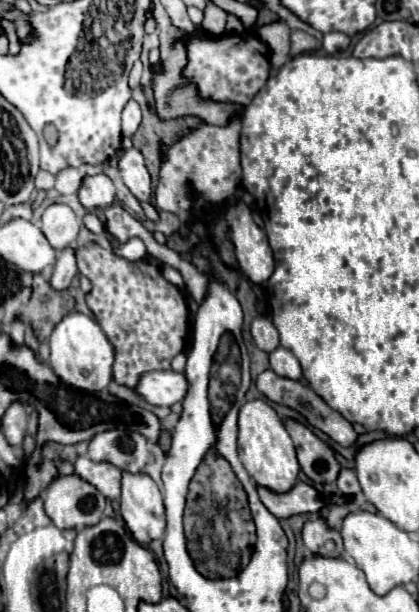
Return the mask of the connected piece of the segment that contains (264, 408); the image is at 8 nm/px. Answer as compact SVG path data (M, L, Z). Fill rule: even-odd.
M262 399L248 401L238 417L238 455L250 477L270 491L290 491L300 475L300 463L288 431L278 413Z

